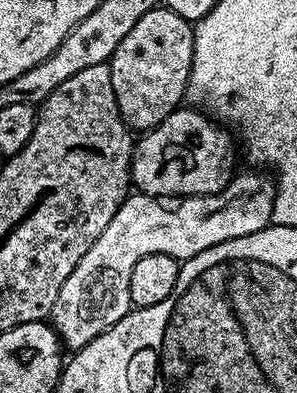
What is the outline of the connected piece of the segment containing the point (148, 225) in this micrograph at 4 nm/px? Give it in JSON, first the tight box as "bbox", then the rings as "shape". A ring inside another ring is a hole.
{"bbox":[49,171,275,350],"shape":[[[255,171],[259,172],[232,175],[221,192],[209,193],[208,196],[184,196],[168,202],[157,196],[149,196],[146,192],[128,194],[121,202],[117,214],[113,214],[113,222],[109,222],[105,230],[101,230],[101,238],[97,238],[97,242],[93,242],[93,246],[85,250],[85,258],[81,258],[73,274],[65,278],[65,286],[61,286],[61,294],[57,294],[57,302],[53,302],[49,323],[63,341],[64,349],[78,350],[85,347],[132,311],[129,278],[133,274],[133,266],[137,266],[141,258],[149,258],[149,254],[169,254],[174,260],[182,262],[221,242],[229,242],[245,234],[257,234],[257,230],[268,227],[272,223],[275,180],[266,171]]]}

